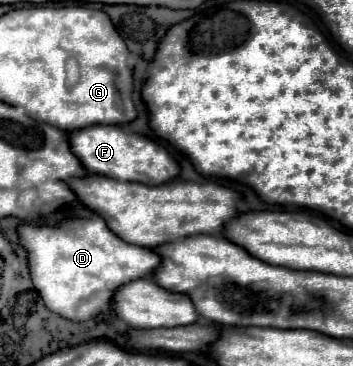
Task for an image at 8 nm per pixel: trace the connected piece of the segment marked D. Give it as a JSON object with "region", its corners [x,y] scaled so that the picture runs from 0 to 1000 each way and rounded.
{"region":[[[286,593],[201,598],[173,615],[65,615],[54,620],[54,648],[82,691],[82,735],[99,790],[122,811],[133,844],[195,877],[246,877],[275,866],[286,844],[314,839],[309,822],[320,822],[320,790],[331,790],[331,779],[354,779],[354,768],[382,768],[388,757],[433,757],[433,735],[445,735],[445,691],[343,658],[343,648],[331,648]]]}

